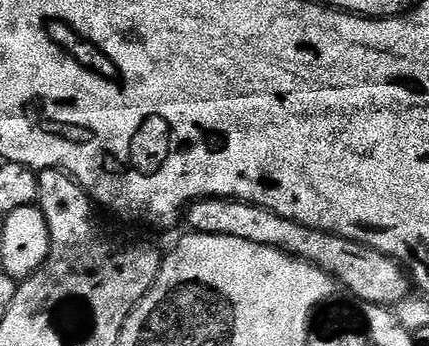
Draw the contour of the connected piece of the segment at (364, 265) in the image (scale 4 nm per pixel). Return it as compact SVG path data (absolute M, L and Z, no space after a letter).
M199 198L189 203L183 222L195 234L235 236L235 240L251 240L251 244L270 246L293 258L302 258L304 262L327 272L340 289L342 286L347 293L354 294L352 297L359 302L393 308L411 294L411 279L393 258L367 250L337 234L301 226L295 220L287 220L250 202L234 202L231 198Z

